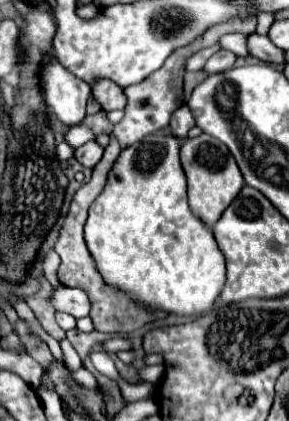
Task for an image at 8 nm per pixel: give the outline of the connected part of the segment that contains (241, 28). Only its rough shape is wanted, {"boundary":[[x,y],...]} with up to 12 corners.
{"boundary":[[257,17],[213,25],[161,69],[127,87],[119,145],[169,125],[183,101],[185,63],[227,33],[255,33]]}

